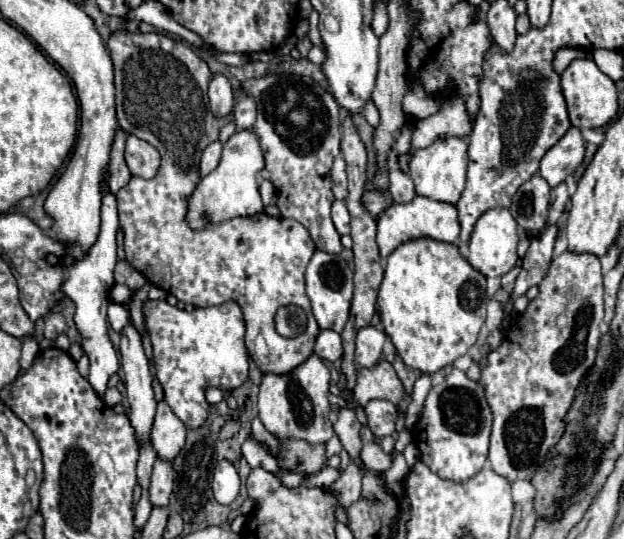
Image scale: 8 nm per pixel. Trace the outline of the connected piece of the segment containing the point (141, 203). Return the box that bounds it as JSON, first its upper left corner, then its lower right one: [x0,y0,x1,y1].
[106,28,320,374]

